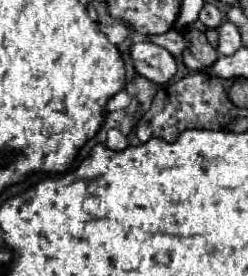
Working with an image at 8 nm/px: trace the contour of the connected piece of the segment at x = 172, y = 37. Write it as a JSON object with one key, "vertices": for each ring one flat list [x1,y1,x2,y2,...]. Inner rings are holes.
{"vertices":[[169,30,169,32,165,32,165,34,153,34,153,36,149,36,149,42,157,44,157,46,163,46,163,48,169,50,173,56,179,56,179,54,185,50,185,46,189,46,189,44,185,42,185,38,183,38,177,30]]}

